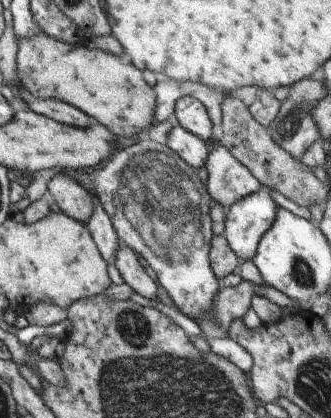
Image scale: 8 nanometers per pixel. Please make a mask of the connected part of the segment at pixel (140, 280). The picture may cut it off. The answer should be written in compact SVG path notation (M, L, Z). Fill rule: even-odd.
M120 243L118 250L114 252L114 266L130 290L148 300L157 300L156 287L158 284L146 275L144 268L140 266L136 258L135 252Z

